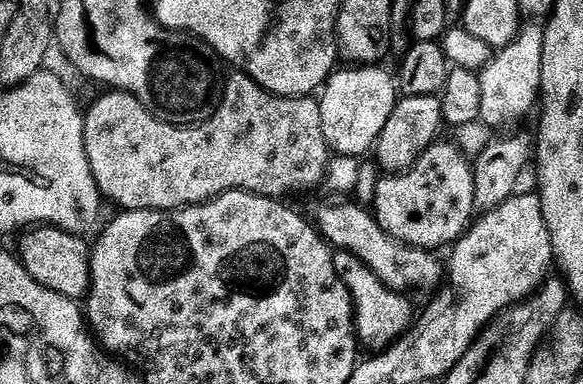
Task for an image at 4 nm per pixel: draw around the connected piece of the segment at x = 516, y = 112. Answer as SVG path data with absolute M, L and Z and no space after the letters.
M526 25L517 35L516 41L480 71L483 109L481 122L486 127L513 124L536 111L542 97L546 61L545 30Z

